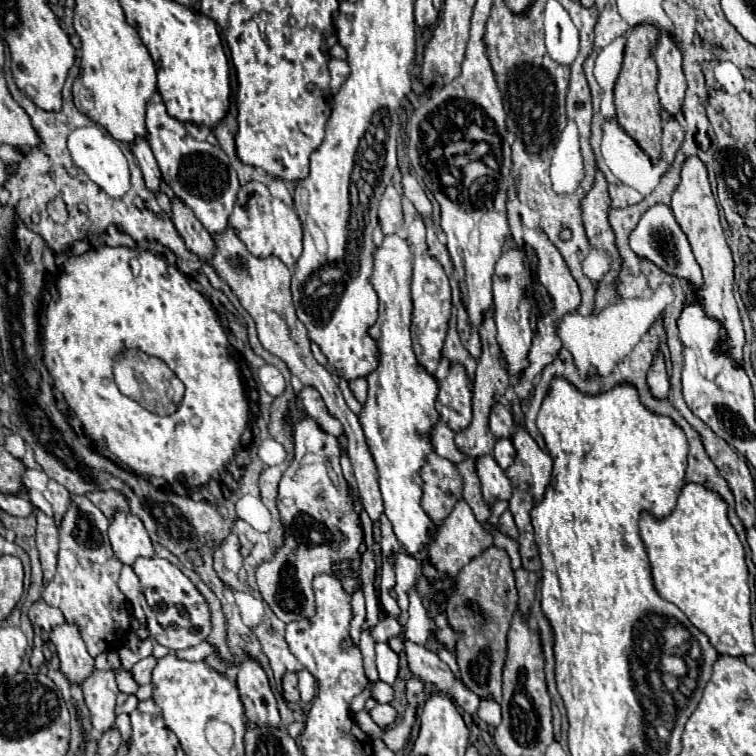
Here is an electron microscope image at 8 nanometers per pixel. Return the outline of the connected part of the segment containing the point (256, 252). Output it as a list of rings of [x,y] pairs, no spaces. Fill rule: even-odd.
[[[251,180],[249,184],[243,184],[237,192],[237,200],[235,200],[235,208],[229,216],[229,226],[233,228],[233,232],[245,242],[245,246],[249,248],[249,252],[253,256],[265,258],[265,256],[277,256],[281,258],[281,262],[293,270],[297,258],[301,256],[301,238],[303,238],[303,228],[301,222],[295,214],[293,208],[289,208],[287,204],[283,204],[281,200],[273,198],[269,188],[261,182]]]

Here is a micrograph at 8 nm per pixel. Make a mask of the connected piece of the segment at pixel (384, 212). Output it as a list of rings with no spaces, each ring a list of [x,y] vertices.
[[[395,186],[385,188],[379,200],[379,224],[385,236],[395,234],[403,226],[403,210],[401,210],[401,194]]]

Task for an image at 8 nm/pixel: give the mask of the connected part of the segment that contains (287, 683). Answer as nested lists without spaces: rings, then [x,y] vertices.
[[[287,672],[283,676],[283,698],[289,702],[299,702],[299,690],[297,690],[297,674]]]

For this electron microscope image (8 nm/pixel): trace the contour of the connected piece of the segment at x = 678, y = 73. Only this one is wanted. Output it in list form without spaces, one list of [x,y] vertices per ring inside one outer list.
[[[661,32],[659,44],[655,48],[655,62],[659,68],[659,100],[663,106],[663,114],[667,118],[675,118],[681,112],[683,106],[683,96],[685,96],[685,76],[681,70],[681,52],[675,44],[675,40]]]

